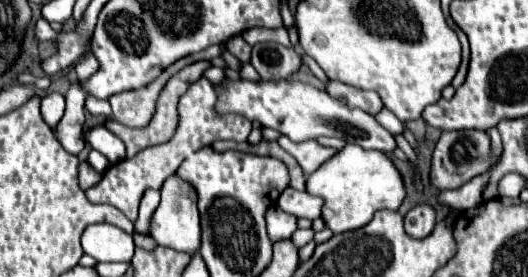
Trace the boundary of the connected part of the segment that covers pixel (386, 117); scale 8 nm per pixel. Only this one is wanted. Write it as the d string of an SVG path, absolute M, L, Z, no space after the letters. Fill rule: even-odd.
M383 108L383 112L379 112L379 116L375 116L375 120L379 120L379 124L383 128L387 128L391 134L401 134L403 132L403 126L397 120L397 116L391 110L387 110L387 108Z

